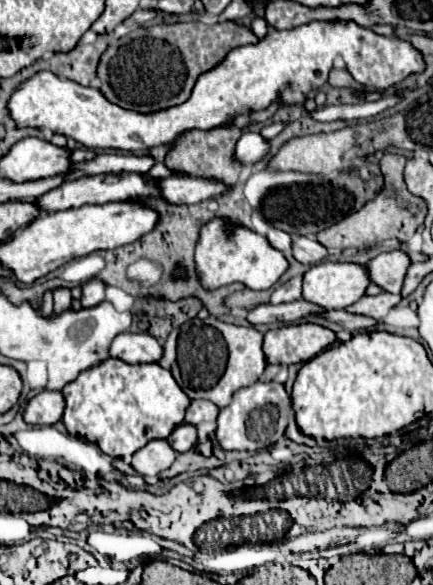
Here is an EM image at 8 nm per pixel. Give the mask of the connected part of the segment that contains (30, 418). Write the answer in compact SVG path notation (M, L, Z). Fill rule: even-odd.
M43 390L29 400L23 418L27 424L55 424L61 420L65 400L61 392Z

